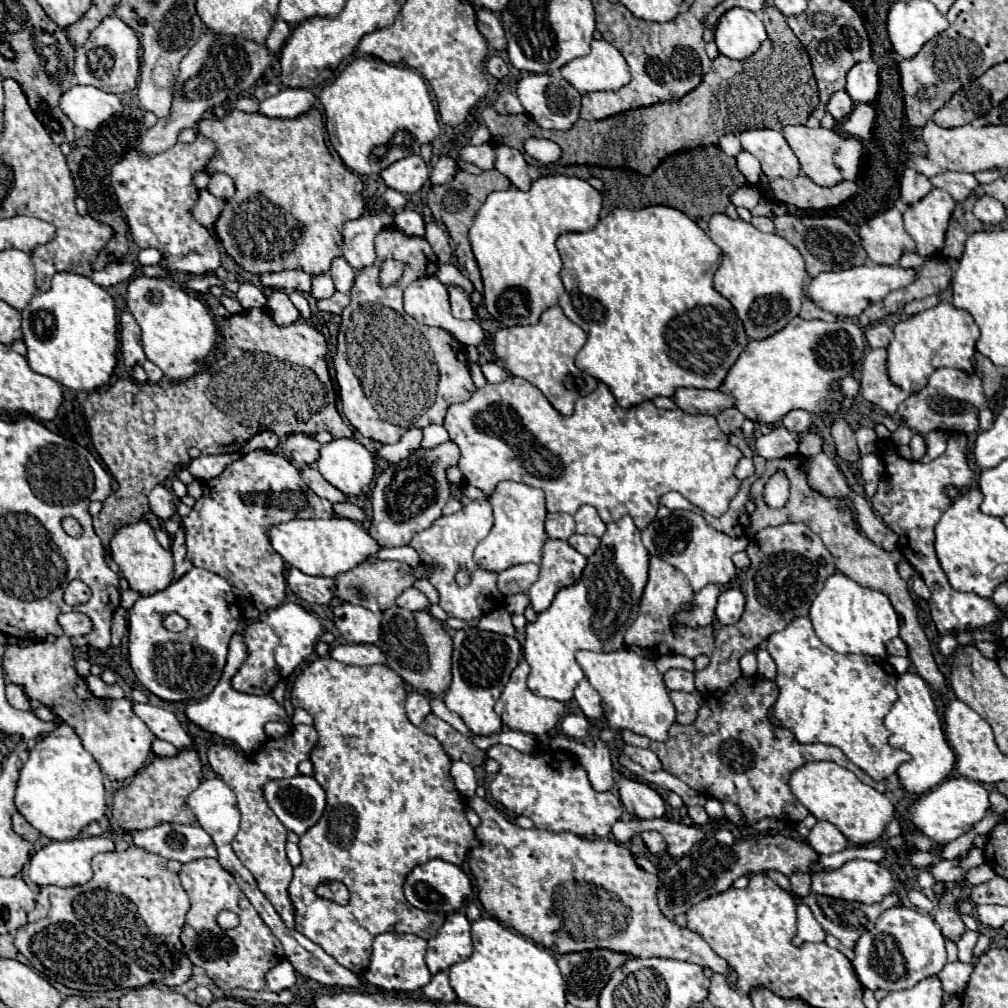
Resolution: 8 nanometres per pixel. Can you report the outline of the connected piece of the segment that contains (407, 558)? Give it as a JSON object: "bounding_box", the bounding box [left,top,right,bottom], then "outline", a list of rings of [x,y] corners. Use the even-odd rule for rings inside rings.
{"bounding_box":[366,545,420,567],"outline":[[[404,545],[404,547],[392,547],[392,549],[380,549],[376,555],[368,557],[366,561],[372,563],[372,561],[384,561],[384,559],[402,561],[402,563],[406,563],[406,565],[410,565],[410,567],[416,567],[416,565],[420,563],[418,553],[416,553],[412,547],[408,547],[408,545]]]}

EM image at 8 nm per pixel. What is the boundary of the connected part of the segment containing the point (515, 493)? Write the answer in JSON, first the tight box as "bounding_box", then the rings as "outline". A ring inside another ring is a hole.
{"bounding_box":[474,481,548,573],"outline":[[[502,481],[488,501],[494,509],[494,527],[490,529],[488,537],[478,543],[474,551],[476,565],[480,565],[486,571],[500,573],[520,563],[540,563],[540,553],[544,541],[548,539],[544,531],[544,491],[516,481]]]}

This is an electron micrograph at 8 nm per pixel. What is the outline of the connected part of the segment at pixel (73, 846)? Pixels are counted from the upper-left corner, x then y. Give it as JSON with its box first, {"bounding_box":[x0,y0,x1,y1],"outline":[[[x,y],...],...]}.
{"bounding_box":[28,837,114,887],"outline":[[[78,837],[72,841],[52,841],[32,855],[28,877],[38,887],[84,885],[92,879],[92,867],[90,867],[92,857],[98,853],[106,853],[106,851],[114,851],[114,841],[108,837]]]}

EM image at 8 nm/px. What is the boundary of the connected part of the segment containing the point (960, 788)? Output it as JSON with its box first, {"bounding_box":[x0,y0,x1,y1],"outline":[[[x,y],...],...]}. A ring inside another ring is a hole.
{"bounding_box":[908,777,990,845],"outline":[[[950,777],[942,781],[936,789],[928,791],[928,795],[922,795],[920,799],[914,801],[914,805],[908,811],[908,821],[912,827],[920,829],[924,835],[944,845],[968,833],[978,821],[986,817],[988,809],[990,809],[988,791],[978,781],[966,777]]]}

